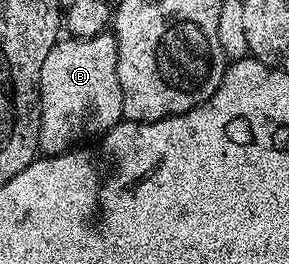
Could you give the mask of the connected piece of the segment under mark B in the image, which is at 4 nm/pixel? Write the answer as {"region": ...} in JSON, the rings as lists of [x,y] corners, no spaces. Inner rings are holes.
{"region":[[[105,32],[89,38],[64,36],[57,40],[42,64],[40,150],[48,156],[62,154],[85,140],[107,134],[123,118],[116,35]]]}

